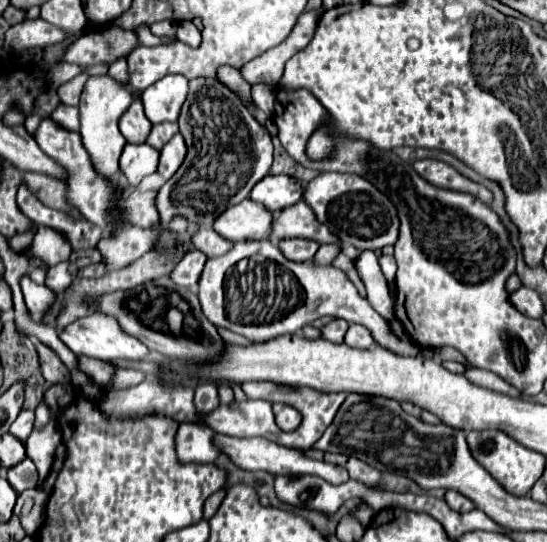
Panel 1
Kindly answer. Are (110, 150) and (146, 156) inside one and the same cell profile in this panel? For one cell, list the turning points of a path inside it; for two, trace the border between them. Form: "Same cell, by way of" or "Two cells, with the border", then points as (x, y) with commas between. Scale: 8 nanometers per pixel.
Two cells, with the border (127, 143), (122, 151), (119, 166), (121, 176), (125, 178), (130, 187)

